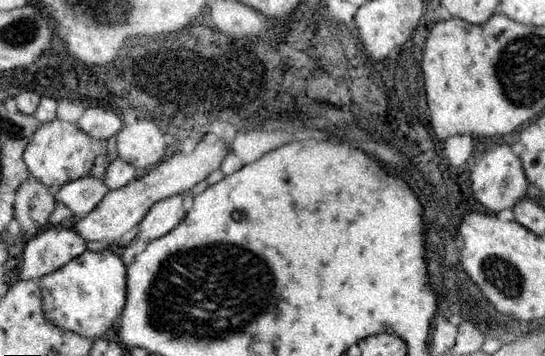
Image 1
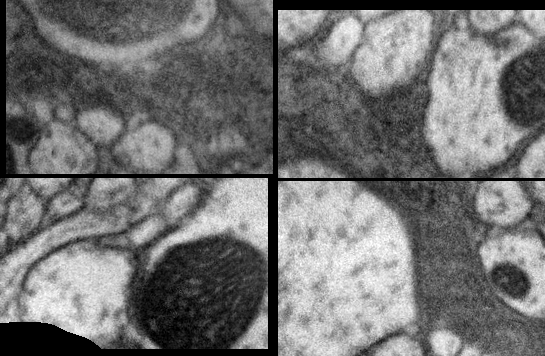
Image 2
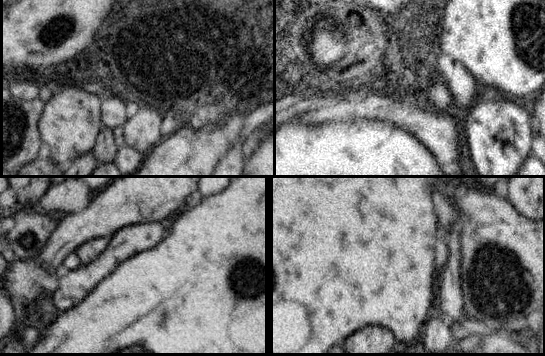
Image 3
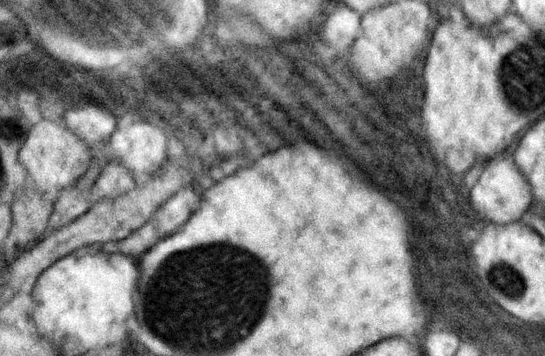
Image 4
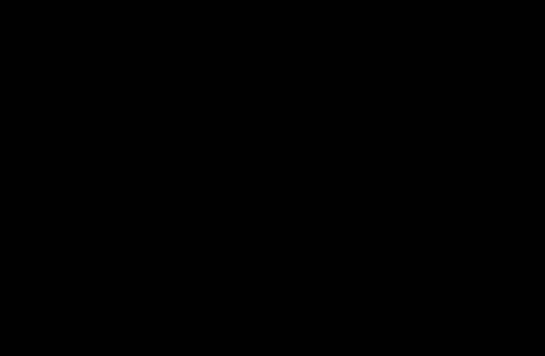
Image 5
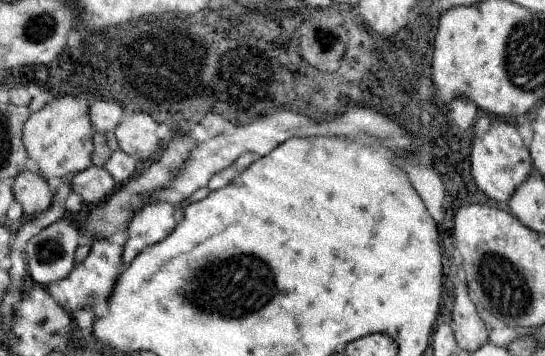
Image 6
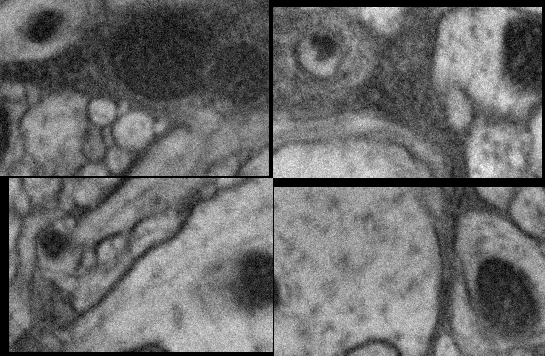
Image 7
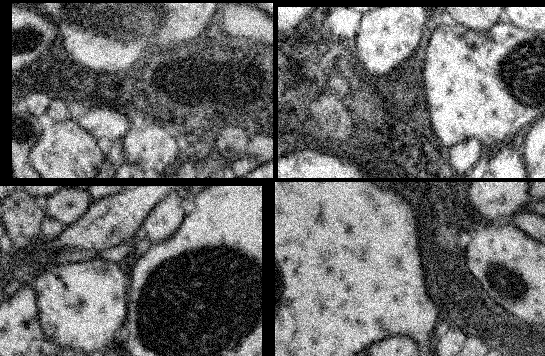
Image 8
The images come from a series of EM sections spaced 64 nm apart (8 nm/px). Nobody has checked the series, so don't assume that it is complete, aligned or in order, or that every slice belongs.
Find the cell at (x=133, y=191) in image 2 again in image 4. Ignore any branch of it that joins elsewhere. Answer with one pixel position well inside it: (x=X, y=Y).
(x=116, y=181)

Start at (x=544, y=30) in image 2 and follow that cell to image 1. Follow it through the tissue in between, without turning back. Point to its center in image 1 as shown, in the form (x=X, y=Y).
(x=533, y=3)

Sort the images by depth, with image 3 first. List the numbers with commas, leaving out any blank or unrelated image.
3, 7, 6, 1, 8, 4, 2

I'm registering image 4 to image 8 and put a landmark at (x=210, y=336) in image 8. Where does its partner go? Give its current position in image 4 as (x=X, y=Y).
(x=221, y=321)

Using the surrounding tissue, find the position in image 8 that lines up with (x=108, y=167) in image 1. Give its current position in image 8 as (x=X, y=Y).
(x=119, y=166)

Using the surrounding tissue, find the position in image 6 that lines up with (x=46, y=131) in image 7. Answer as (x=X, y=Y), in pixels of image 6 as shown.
(x=50, y=133)

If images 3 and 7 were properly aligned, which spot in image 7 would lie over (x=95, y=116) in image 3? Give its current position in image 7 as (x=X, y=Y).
(x=83, y=114)

